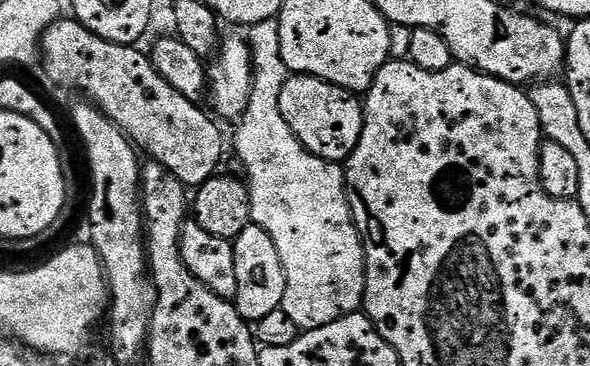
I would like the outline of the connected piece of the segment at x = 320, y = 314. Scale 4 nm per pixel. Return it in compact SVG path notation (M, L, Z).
M276 18L248 27L247 41L249 55L253 58L253 87L247 108L236 123L237 135L233 138L233 146L237 149L238 160L249 173L247 185L251 196L252 225L263 228L263 232L275 240L275 248L279 248L279 260L285 273L285 291L280 309L287 312L287 316L291 316L302 331L314 330L362 309L365 301L365 249L361 234L353 223L345 191L344 169L338 163L312 154L297 139L295 132L287 128L287 120L283 120L283 112L279 112L279 92L283 92L283 84L287 84L291 71L281 59Z

